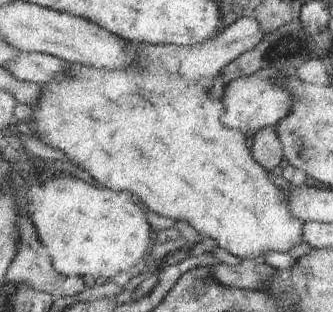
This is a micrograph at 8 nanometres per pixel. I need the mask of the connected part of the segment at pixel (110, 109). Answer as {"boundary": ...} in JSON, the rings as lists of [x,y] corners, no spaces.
{"boundary":[[[243,17],[235,24],[229,25],[216,37],[196,45],[177,46],[170,44],[131,43],[126,46],[126,52],[134,57],[132,65],[119,67],[118,69],[106,69],[105,67],[75,64],[68,75],[56,76],[51,82],[42,84],[42,93],[38,101],[34,102],[32,108],[29,106],[32,111],[32,117],[30,118],[30,123],[27,124],[34,131],[36,138],[42,143],[47,143],[49,146],[63,151],[67,158],[71,162],[75,162],[75,164],[79,160],[79,168],[83,168],[85,172],[95,176],[92,181],[96,184],[103,184],[103,186],[111,184],[113,190],[127,190],[127,192],[137,194],[151,211],[165,216],[165,218],[171,218],[174,222],[185,220],[203,238],[212,238],[220,248],[224,248],[227,252],[243,260],[249,259],[260,262],[264,260],[264,256],[269,251],[289,252],[295,244],[304,241],[302,232],[304,231],[305,223],[297,217],[292,218],[292,214],[288,209],[288,202],[286,201],[286,193],[272,181],[270,178],[271,172],[267,171],[264,166],[261,166],[254,159],[251,146],[247,146],[247,135],[249,134],[229,128],[223,124],[220,116],[225,112],[225,103],[211,94],[214,88],[214,80],[221,74],[222,70],[242,54],[255,50],[262,43],[265,36],[262,24],[257,19]]]}

